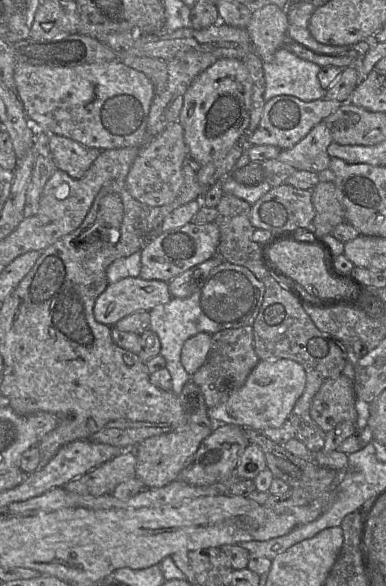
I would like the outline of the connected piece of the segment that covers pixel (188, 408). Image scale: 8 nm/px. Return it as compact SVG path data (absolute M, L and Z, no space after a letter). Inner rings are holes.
M189 380L185 384L179 401L187 416L185 429L147 438L134 449L128 449L134 450L136 456L136 478L147 488L160 488L176 481L181 471L191 462L201 443L215 430L216 423L209 418L204 396L194 382Z

